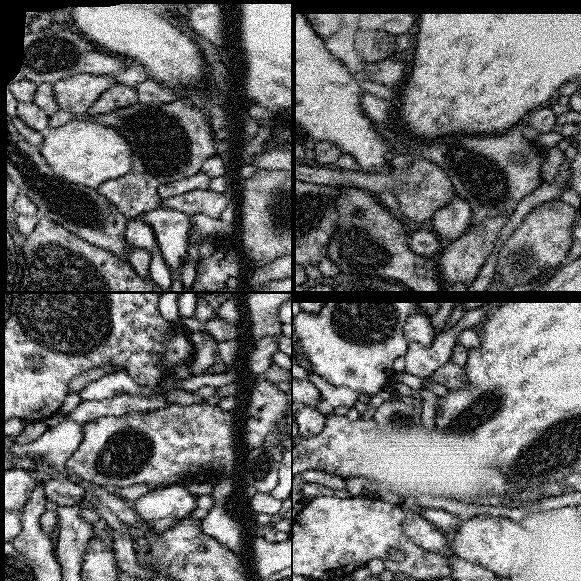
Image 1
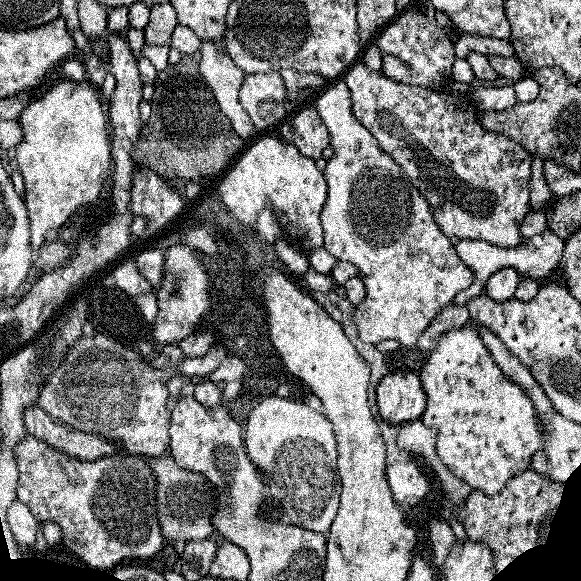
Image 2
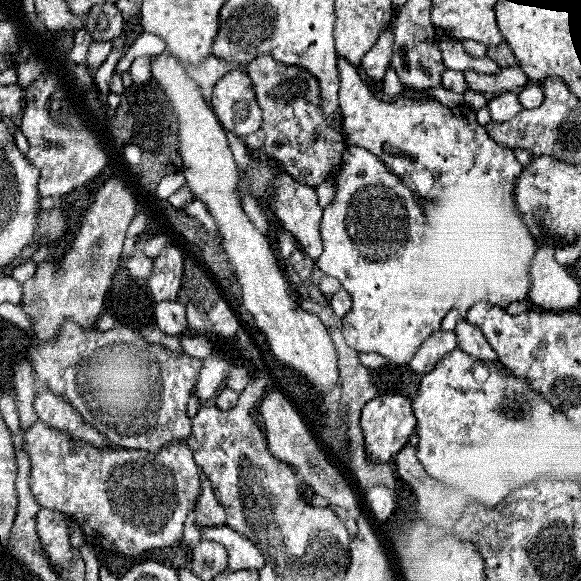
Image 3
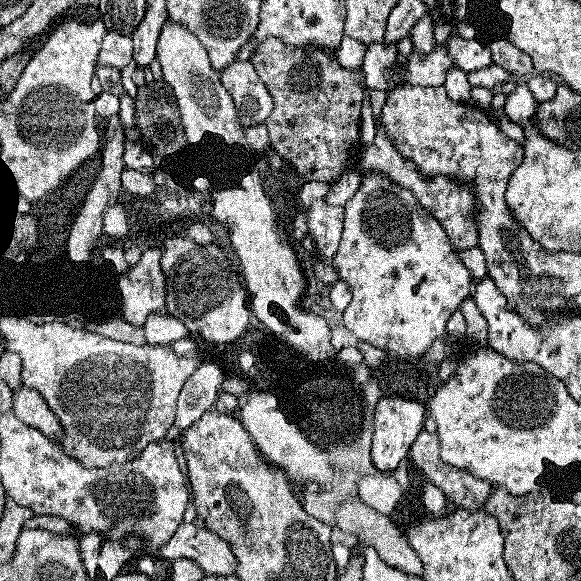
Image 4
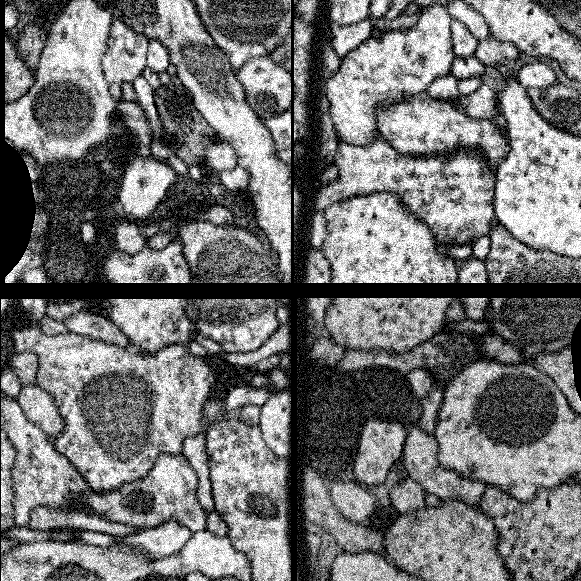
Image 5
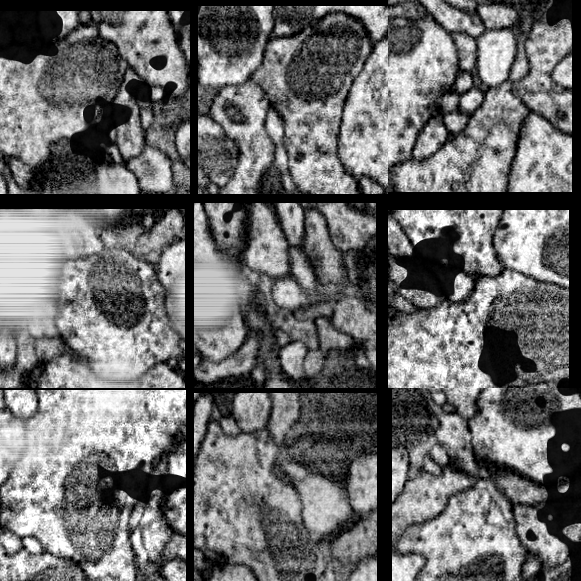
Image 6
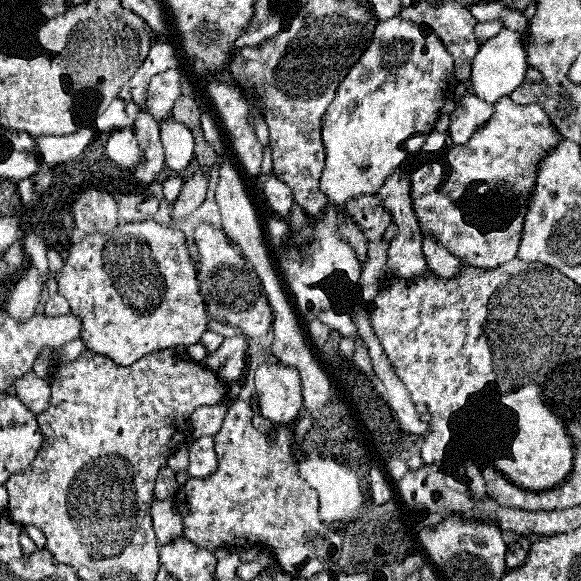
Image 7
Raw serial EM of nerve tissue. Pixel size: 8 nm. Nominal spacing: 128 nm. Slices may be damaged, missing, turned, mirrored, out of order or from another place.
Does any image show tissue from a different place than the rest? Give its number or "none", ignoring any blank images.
1

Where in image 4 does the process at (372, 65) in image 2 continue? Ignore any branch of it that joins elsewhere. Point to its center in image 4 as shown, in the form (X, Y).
(401, 21)

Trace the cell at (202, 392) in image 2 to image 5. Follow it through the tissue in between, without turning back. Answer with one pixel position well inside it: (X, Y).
(250, 414)

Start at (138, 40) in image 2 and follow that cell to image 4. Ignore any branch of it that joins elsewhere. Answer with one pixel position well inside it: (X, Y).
(118, 49)

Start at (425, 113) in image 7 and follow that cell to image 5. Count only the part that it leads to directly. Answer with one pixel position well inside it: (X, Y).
(401, 63)

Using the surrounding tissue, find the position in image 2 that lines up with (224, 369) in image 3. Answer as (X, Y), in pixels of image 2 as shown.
(207, 364)

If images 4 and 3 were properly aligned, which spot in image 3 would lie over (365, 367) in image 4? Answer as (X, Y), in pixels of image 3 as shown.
(354, 374)

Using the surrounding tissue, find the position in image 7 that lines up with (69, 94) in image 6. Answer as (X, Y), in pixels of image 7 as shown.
(89, 75)

